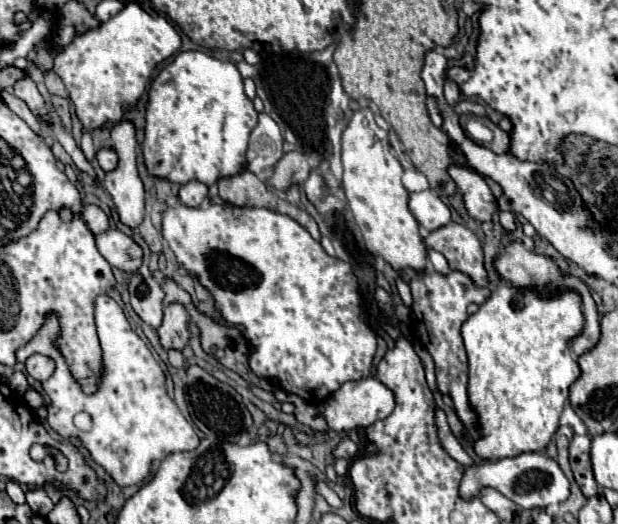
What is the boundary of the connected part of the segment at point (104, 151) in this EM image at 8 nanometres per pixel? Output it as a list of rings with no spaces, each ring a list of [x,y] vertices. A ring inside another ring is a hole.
[[[99,148],[99,150],[97,150],[97,162],[99,162],[99,166],[101,166],[105,172],[109,172],[109,170],[113,170],[115,164],[117,164],[117,154],[115,154],[111,148]]]

